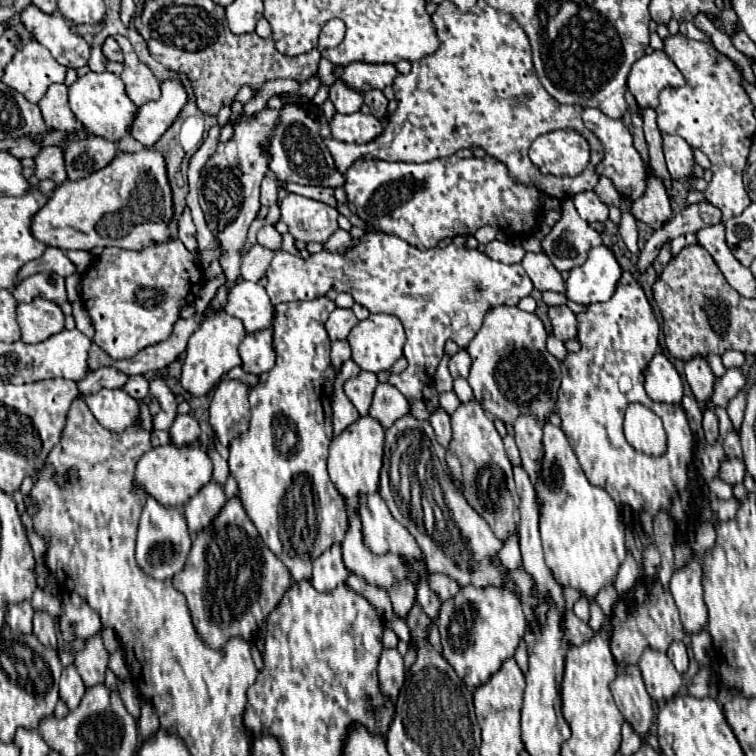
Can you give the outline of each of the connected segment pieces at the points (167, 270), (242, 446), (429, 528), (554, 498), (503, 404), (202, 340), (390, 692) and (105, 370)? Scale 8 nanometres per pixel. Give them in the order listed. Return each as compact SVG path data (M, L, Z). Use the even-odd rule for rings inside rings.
M177 237L141 251L105 247L81 281L81 301L95 327L93 341L111 357L135 357L141 349L165 341L179 311L195 301L203 287L203 269L193 257Z
M317 297L315 301L293 301L293 303L283 303L283 305L275 305L273 309L273 349L277 355L277 363L271 371L259 375L259 383L255 387L251 387L249 391L249 405L251 405L251 423L249 423L249 431L243 433L241 437L237 437L231 445L229 445L229 473L235 477L237 485L239 485L239 499L243 503L243 509L247 513L247 517L253 521L253 525L257 527L257 531L261 531L263 543L287 565L291 577L295 581L301 579L311 579L311 561L315 561L315 557L319 557L323 551L327 551L331 545L341 543L347 531L347 513L345 513L345 501L339 495L339 491L335 489L335 485L329 481L329 473L327 473L327 447L331 443L333 437L333 429L331 429L331 397L333 397L333 381L337 377L337 371L331 367L329 363L329 349L331 349L331 341L329 335L325 331L325 321L329 317L329 313L335 309L337 305L327 297Z
M405 415L387 429L379 495L387 503L391 515L415 537L429 571L449 575L461 587L503 585L505 581L519 595L527 621L535 619L537 597L531 591L531 577L525 569L505 575L497 561L497 551L503 543L493 535L487 521L483 521L483 517L467 505L463 489L455 487L447 469L445 449L437 443L429 421L419 421L413 415ZM423 499L427 499L427 503Z
M545 423L543 445L545 453L535 491L543 501L539 529L545 561L557 583L561 581L561 585L573 587L593 599L599 589L615 583L619 565L625 561L625 525L619 507L609 493L587 481L565 433L559 427Z
M499 305L485 315L483 327L467 345L473 359L467 381L473 387L475 399L487 413L509 425L513 425L515 417L531 413L533 417L539 417L539 425L543 427L555 411L557 391L561 385L561 363L545 349L547 337L549 333L543 321L535 313L521 311L519 307ZM507 387L515 391L515 407L507 395Z
M225 311L207 315L207 319L201 323L201 327L191 335L187 351L185 351L185 361L183 361L183 375L181 375L181 385L185 391L189 391L195 397L207 395L219 381L221 377L231 371L233 367L241 365L239 357L239 345L245 337L243 323Z
M383 649L377 675L379 675L379 687L383 689L383 695L389 697L391 701L395 701L399 695L399 689L403 687L403 681L405 681L403 657L399 655L397 649Z
M101 367L101 369L89 373L83 381L79 381L77 387L79 387L79 393L83 397L87 397L91 393L97 393L99 389L119 389L125 385L125 381L127 381L125 373L121 373L113 367Z

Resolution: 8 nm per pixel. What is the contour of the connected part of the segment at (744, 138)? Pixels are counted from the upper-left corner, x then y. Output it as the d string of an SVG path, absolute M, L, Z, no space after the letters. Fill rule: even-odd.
M683 33L665 39L665 51L675 61L685 77L685 85L677 89L663 89L659 95L657 125L661 133L681 135L691 147L701 149L709 161L713 179L705 191L705 201L723 211L723 221L739 215L751 201L743 189L743 169L747 167L749 147L755 137L755 107L741 85L737 65L719 53L711 41L699 41Z

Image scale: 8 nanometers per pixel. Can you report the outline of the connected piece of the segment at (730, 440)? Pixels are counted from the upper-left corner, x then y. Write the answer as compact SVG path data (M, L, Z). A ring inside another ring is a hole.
M729 431L727 437L725 437L725 453L729 455L729 451L731 451L731 455L735 455L737 459L743 457L741 441L739 441L739 433L737 433L737 431Z

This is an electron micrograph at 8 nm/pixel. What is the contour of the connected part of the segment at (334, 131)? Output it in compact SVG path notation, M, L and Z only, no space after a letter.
M335 113L329 121L331 137L345 143L369 143L383 133L383 125L373 115L357 113Z

